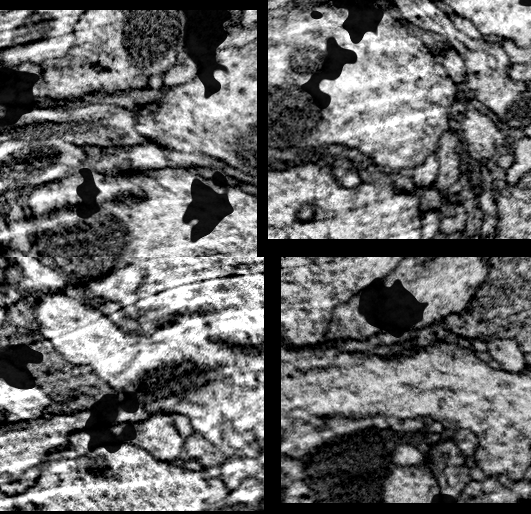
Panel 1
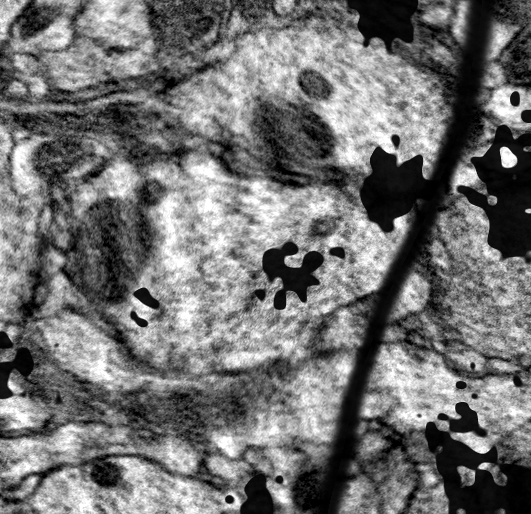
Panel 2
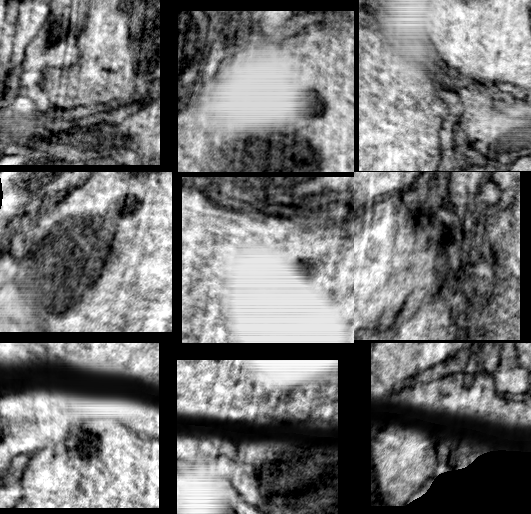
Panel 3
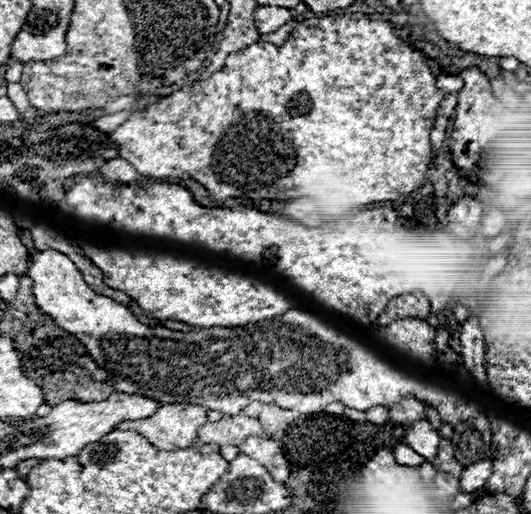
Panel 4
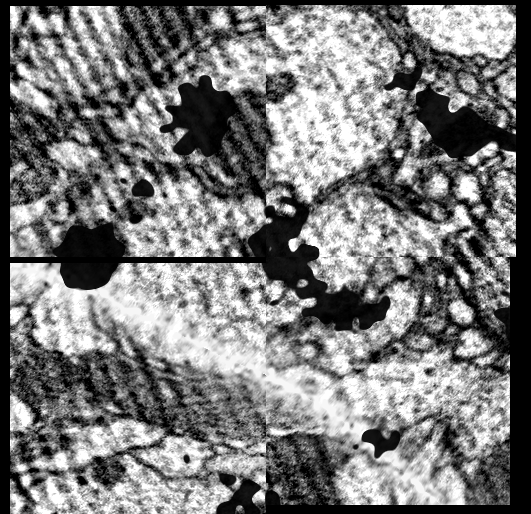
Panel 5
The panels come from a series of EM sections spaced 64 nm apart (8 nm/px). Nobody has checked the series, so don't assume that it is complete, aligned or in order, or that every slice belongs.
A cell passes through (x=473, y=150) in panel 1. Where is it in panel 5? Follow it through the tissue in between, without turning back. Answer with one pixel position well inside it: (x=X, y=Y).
(x=437, y=185)

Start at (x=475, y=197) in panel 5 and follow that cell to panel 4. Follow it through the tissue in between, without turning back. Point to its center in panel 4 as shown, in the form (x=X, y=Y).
(x=492, y=225)

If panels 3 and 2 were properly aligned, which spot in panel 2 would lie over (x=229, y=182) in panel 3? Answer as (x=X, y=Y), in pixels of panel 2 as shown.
(x=243, y=149)

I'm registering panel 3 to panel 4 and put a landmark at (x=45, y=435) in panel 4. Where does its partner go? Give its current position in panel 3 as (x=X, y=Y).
(x=28, y=420)

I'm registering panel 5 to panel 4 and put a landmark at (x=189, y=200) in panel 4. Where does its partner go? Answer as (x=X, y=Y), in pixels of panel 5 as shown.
(x=206, y=186)

